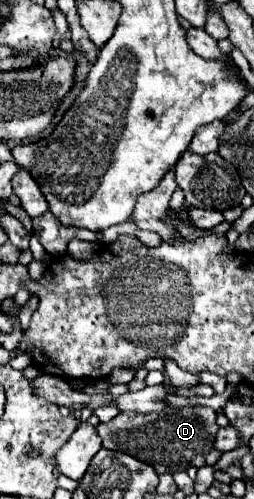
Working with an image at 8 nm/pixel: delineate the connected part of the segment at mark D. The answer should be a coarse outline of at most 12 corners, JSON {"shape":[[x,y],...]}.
{"shape":[[208,406],[118,414],[102,446],[158,474],[204,466],[218,432]]}

